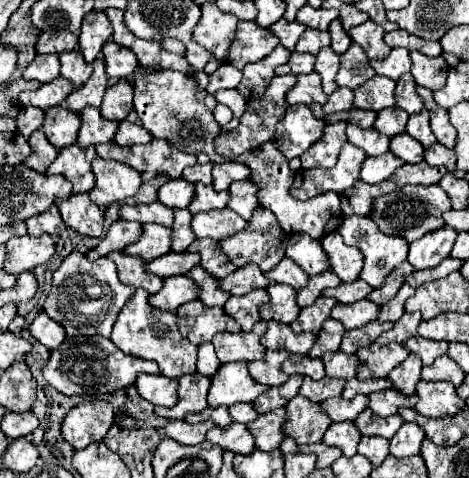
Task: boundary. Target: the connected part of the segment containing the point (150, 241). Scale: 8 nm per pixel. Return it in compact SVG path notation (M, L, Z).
M152 223L144 225L144 235L138 243L124 249L124 253L138 255L144 261L152 261L170 251L172 251L172 231L160 225L152 225Z

